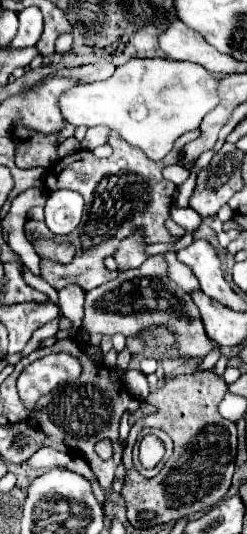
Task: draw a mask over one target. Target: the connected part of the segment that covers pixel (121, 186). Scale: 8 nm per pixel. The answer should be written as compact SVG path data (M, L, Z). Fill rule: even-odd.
M198 130L194 132L186 132L182 134L176 142L172 152L160 160L160 162L152 162L142 150L138 150L136 146L130 146L120 134L115 131L110 132L108 144L114 148L110 158L96 158L90 150L78 150L62 160L62 166L54 166L54 170L58 172L56 176L46 174L46 188L48 190L60 190L60 188L68 188L74 190L78 194L84 196L84 216L80 226L72 234L68 236L68 240L76 246L76 258L72 264L54 264L54 262L40 262L40 270L42 270L42 278L54 288L54 290L62 290L70 284L78 284L82 290L92 290L98 288L104 282L110 282L116 278L116 272L106 270L104 266L104 258L114 256L114 250L118 250L118 244L134 234L134 230L142 230L142 238L146 238L148 244L156 244L156 242L172 242L170 232L164 226L166 216L170 214L170 206L174 202L174 192L176 186L168 180L162 178L162 170L166 166L176 164L180 150L184 148L184 144L188 144L190 140L194 140L198 136Z

